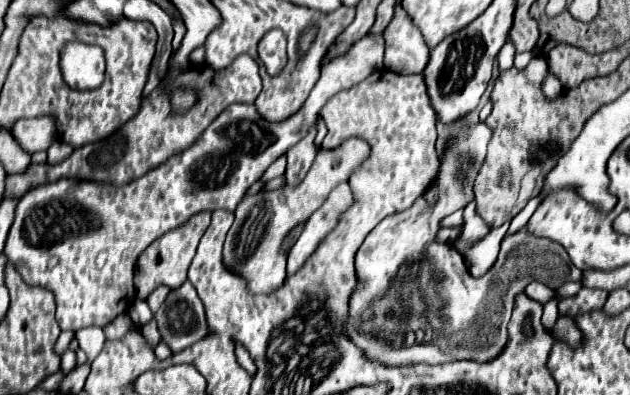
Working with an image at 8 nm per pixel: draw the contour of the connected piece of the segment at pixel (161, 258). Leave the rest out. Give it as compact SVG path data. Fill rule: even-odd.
M199 213L195 217L191 217L191 221L187 221L183 227L169 231L167 235L159 237L155 243L151 243L143 255L137 261L137 271L135 271L135 289L137 289L137 299L145 301L147 295L157 289L159 285L167 285L169 289L179 289L185 279L187 279L187 269L195 257L197 245L203 237L203 233L207 231L211 221L211 213Z

